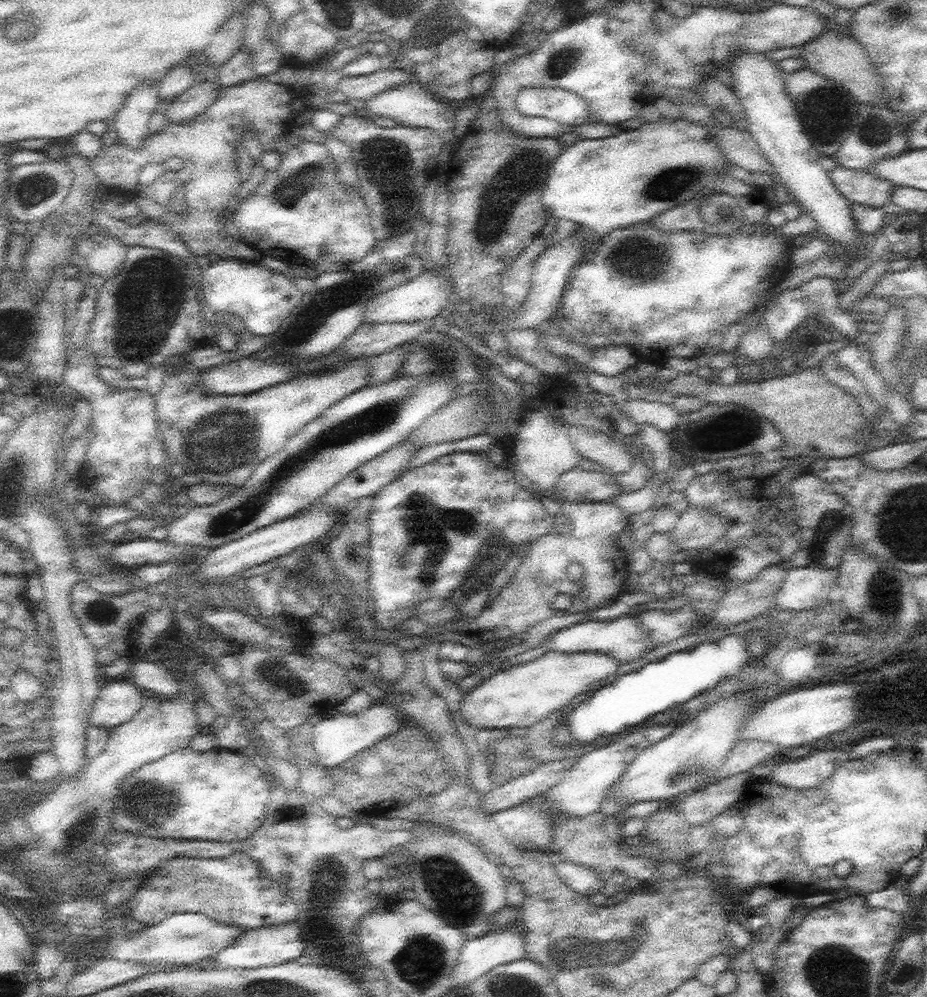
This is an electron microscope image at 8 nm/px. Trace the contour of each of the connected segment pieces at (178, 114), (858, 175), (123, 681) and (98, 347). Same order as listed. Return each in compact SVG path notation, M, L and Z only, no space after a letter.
M220 81L193 84L184 94L165 105L167 124L184 124L204 112L217 98Z
M836 164L830 174L833 183L852 203L881 208L891 202L895 184L881 176L872 175L866 169L851 169Z
M131 675L102 682L100 687L88 726L102 726L114 730L120 724L128 723L146 703L146 694L131 679Z
M142 246L130 247L124 258L123 267L116 273L116 276L108 279L98 292L96 314L89 330L88 342L84 348L92 352L98 367L108 366L122 372L131 380L137 380L138 377L146 377L148 369L151 367L169 366L173 361L187 358L190 352L198 346L208 346L214 344L204 336L204 321L200 316L201 303L198 300L196 290L194 289L194 280L192 273L184 264L180 257L170 255L158 248L148 248Z

